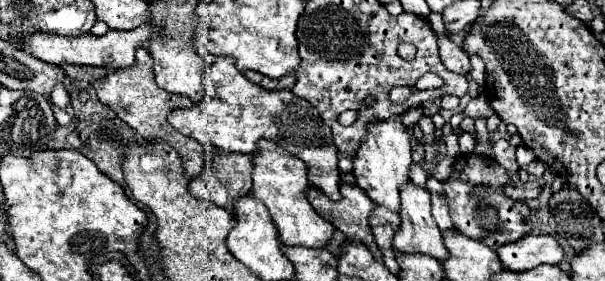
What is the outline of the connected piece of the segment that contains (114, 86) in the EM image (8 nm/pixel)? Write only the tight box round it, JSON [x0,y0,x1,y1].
[94,48,218,178]

